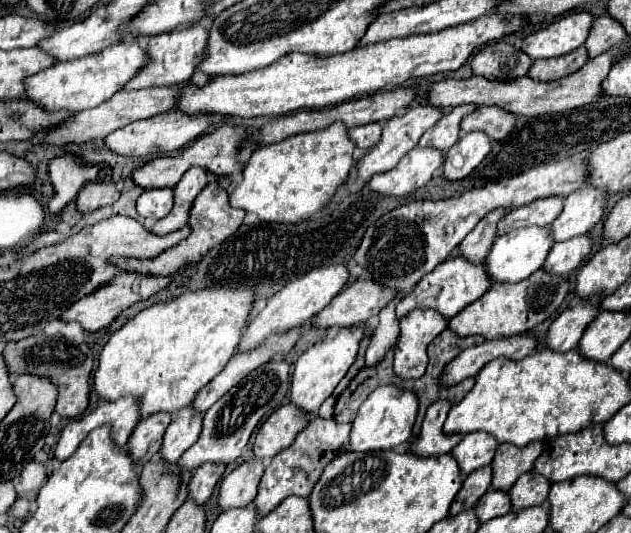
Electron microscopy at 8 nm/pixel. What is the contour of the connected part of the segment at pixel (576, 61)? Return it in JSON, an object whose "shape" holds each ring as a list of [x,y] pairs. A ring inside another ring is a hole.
{"shape":[[[580,47],[580,49],[572,51],[572,55],[562,55],[556,59],[534,59],[534,63],[528,71],[528,77],[532,77],[532,79],[562,79],[562,77],[576,73],[580,67],[584,67],[588,59],[590,57],[586,53],[586,47]],[[534,75],[562,75],[562,77],[534,77]]]}

